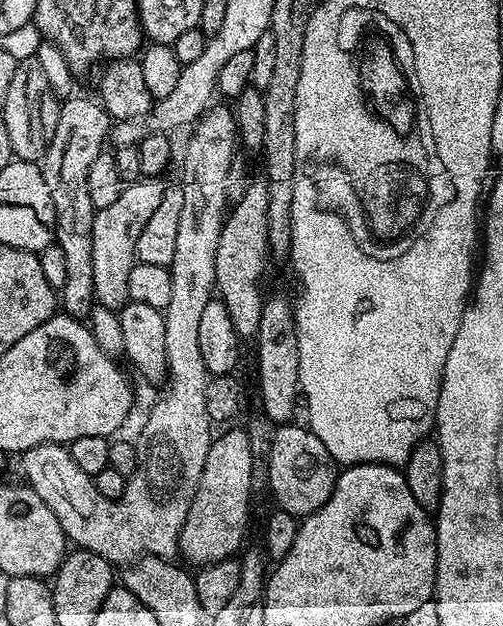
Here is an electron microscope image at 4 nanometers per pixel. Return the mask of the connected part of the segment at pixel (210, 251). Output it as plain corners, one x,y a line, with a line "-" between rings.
217,106
208,108
190,133
192,137
188,140
188,153
184,156
184,180
182,179
180,184
182,218
178,222
174,262
170,265
170,306
162,309
166,322
164,353
168,363
168,379
162,388
164,393
157,398
156,405
149,410
148,417
140,428
140,437
135,437
137,464
132,476
128,477
126,490
118,500
102,498
102,494
96,492
93,477
78,470
74,458
62,444
39,444
19,457
20,464
24,467
23,479
28,487
34,490
34,494
38,494
38,498
42,498
46,506
50,506
54,518
58,518
58,526
62,526
65,537
71,543
73,540
77,549
105,556
113,566
127,565
139,560
141,556
172,558
179,553
180,531
186,522
186,514
190,510
196,488
202,478
202,470
206,466
206,454
210,454
210,446
214,439
214,425
206,414
206,386
210,377
206,370
206,362
202,362
198,329
206,302
210,302
216,292
214,254
218,254
218,234
222,234
226,207
230,202
224,185
232,157
238,152
238,133
233,113
229,109
227,112
226,109

